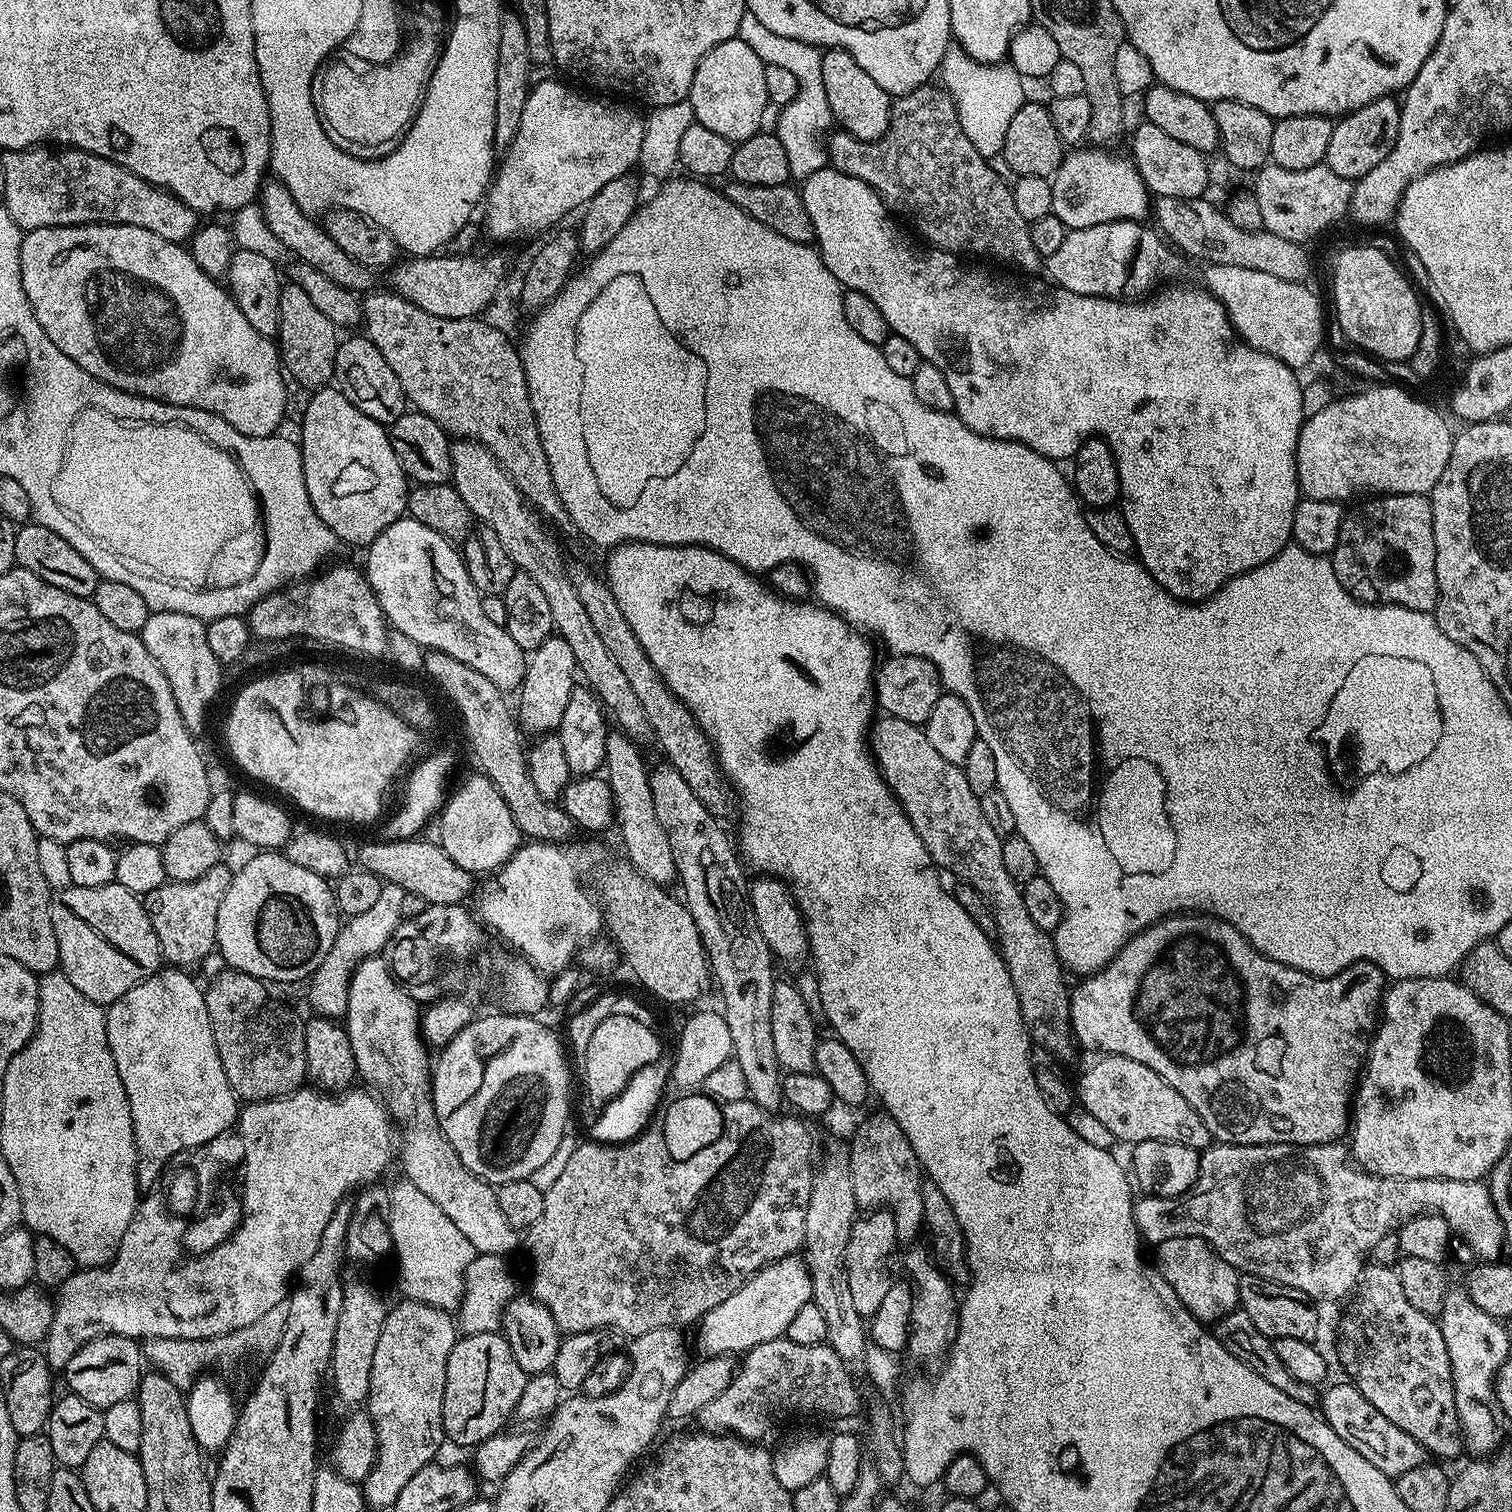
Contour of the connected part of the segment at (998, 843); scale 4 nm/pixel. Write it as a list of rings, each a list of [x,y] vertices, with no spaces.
[[[887,714],[881,715],[870,729],[870,751],[876,767],[880,769],[880,777],[896,795],[896,803],[902,806],[906,818],[910,818],[910,826],[918,830],[918,838],[922,838],[926,850],[932,856],[933,865],[945,873],[953,872],[959,883],[978,890],[992,911],[996,927],[994,940],[1010,974],[1010,982],[1014,982],[1014,994],[1018,994],[1018,1006],[1022,1010],[1029,1037],[1039,1047],[1041,1044],[1042,1047],[1049,1048],[1056,1056],[1066,1055],[1068,1047],[1073,1047],[1074,1044],[1070,1022],[1070,988],[1069,985],[1064,985],[1066,972],[1056,957],[1056,941],[1049,933],[1038,930],[1038,926],[1034,926],[1034,921],[1030,919],[1026,902],[1022,902],[1021,885],[1010,878],[1010,873],[1002,862],[1002,837],[994,834],[992,827],[986,823],[980,797],[974,794],[974,790],[970,790],[970,782],[966,782],[963,767],[946,762],[946,758],[942,758],[942,754],[930,746],[930,738],[926,738],[921,725],[902,722],[902,718]]]

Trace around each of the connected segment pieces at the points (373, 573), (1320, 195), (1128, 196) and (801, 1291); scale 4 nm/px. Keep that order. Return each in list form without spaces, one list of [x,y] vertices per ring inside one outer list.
[[[401,518],[395,520],[390,526],[386,526],[386,530],[382,530],[382,534],[378,534],[376,541],[367,545],[366,552],[368,552],[368,568],[366,567],[368,581],[382,606],[385,620],[395,631],[413,639],[424,650],[450,654],[450,658],[458,658],[458,662],[466,662],[466,666],[470,666],[470,670],[478,670],[478,674],[490,678],[490,682],[494,682],[494,686],[498,686],[502,690],[509,690],[508,688],[512,688],[512,690],[519,689],[521,682],[524,681],[525,649],[520,648],[518,642],[514,642],[514,638],[510,638],[507,628],[494,626],[494,622],[490,622],[490,618],[486,618],[486,613],[482,611],[481,594],[475,588],[475,584],[471,581],[470,574],[467,572],[461,549],[453,541],[442,538],[442,534],[438,534],[438,530],[430,530],[430,526],[422,526],[422,522],[411,518]]]
[[[1327,164],[1310,166],[1310,170],[1286,170],[1265,166],[1255,173],[1254,191],[1262,213],[1264,231],[1290,238],[1290,242],[1307,245],[1308,240],[1324,232],[1335,220],[1349,215],[1352,206],[1353,181],[1338,178]]]
[[[1104,146],[1077,147],[1069,151],[1052,181],[1052,215],[1062,218],[1067,228],[1098,226],[1111,220],[1139,220],[1150,212],[1150,193],[1135,164],[1127,155],[1108,152]]]
[[[799,1255],[782,1258],[761,1272],[755,1272],[737,1292],[726,1298],[726,1302],[714,1306],[714,1310],[699,1321],[701,1353],[705,1357],[743,1354],[754,1346],[762,1346],[762,1342],[784,1336],[794,1314],[811,1299],[812,1283],[807,1263]]]

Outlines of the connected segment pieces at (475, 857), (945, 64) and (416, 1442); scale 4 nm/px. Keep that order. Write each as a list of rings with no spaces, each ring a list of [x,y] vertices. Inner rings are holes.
[[[479,774],[466,777],[456,789],[451,789],[438,813],[439,822],[440,848],[451,860],[458,862],[462,870],[473,874],[495,873],[520,849],[522,843],[518,826],[510,815],[510,806],[506,806],[496,787]]]
[[[949,46],[940,63],[938,76],[944,79],[941,80],[943,87],[952,95],[958,110],[958,122],[962,122],[962,130],[966,130],[966,138],[970,138],[974,150],[986,158],[1001,155],[1010,118],[1014,118],[1014,114],[1018,114],[1018,110],[1026,103],[1025,81],[1020,73],[1011,63],[980,64],[958,46]]]
[[[404,1298],[401,1301],[401,1304],[391,1305],[388,1308],[388,1317],[384,1320],[382,1334],[378,1338],[378,1346],[374,1349],[374,1366],[370,1366],[370,1390],[366,1401],[366,1411],[372,1419],[372,1425],[376,1431],[376,1461],[370,1470],[370,1474],[362,1481],[362,1491],[364,1500],[367,1502],[369,1509],[372,1510],[376,1510],[376,1508],[391,1509],[396,1503],[398,1494],[402,1494],[402,1486],[406,1486],[406,1482],[410,1482],[410,1478],[414,1478],[414,1474],[418,1474],[418,1470],[422,1470],[422,1466],[433,1463],[439,1457],[436,1455],[439,1454],[440,1447],[446,1444],[444,1419],[442,1418],[444,1391],[446,1390],[446,1362],[450,1358],[450,1350],[454,1350],[458,1339],[458,1324],[453,1313],[443,1312],[440,1308],[423,1304],[417,1300]]]

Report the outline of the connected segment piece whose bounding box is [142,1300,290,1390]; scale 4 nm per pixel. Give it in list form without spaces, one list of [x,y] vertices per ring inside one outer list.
[[[287,1300],[278,1302],[269,1312],[262,1314],[254,1326],[246,1326],[242,1330],[234,1330],[234,1334],[226,1334],[209,1340],[146,1340],[143,1341],[144,1359],[155,1371],[160,1372],[174,1386],[187,1390],[196,1383],[201,1374],[212,1370],[215,1364],[234,1364],[254,1352],[271,1354],[278,1346],[278,1338],[282,1338],[282,1330],[286,1330],[286,1318],[290,1315]]]

